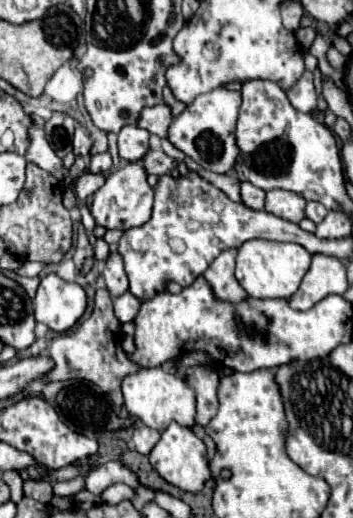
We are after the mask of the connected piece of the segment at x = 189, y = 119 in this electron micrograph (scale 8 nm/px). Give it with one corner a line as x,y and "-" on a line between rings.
215,88
201,94
179,114
169,130
169,142
193,158
201,168
217,174
227,174
239,162
241,150
235,142
235,124
239,116
241,94
237,90

